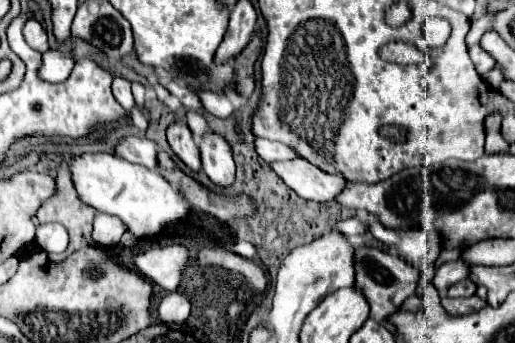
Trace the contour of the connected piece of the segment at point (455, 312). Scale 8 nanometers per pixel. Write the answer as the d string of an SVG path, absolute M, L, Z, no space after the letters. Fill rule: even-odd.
M440 296L442 308L450 314L450 316L462 316L462 314L470 314L474 310L480 310L482 306L486 306L484 300L480 300L478 296L470 296L470 298L448 298L448 296Z

